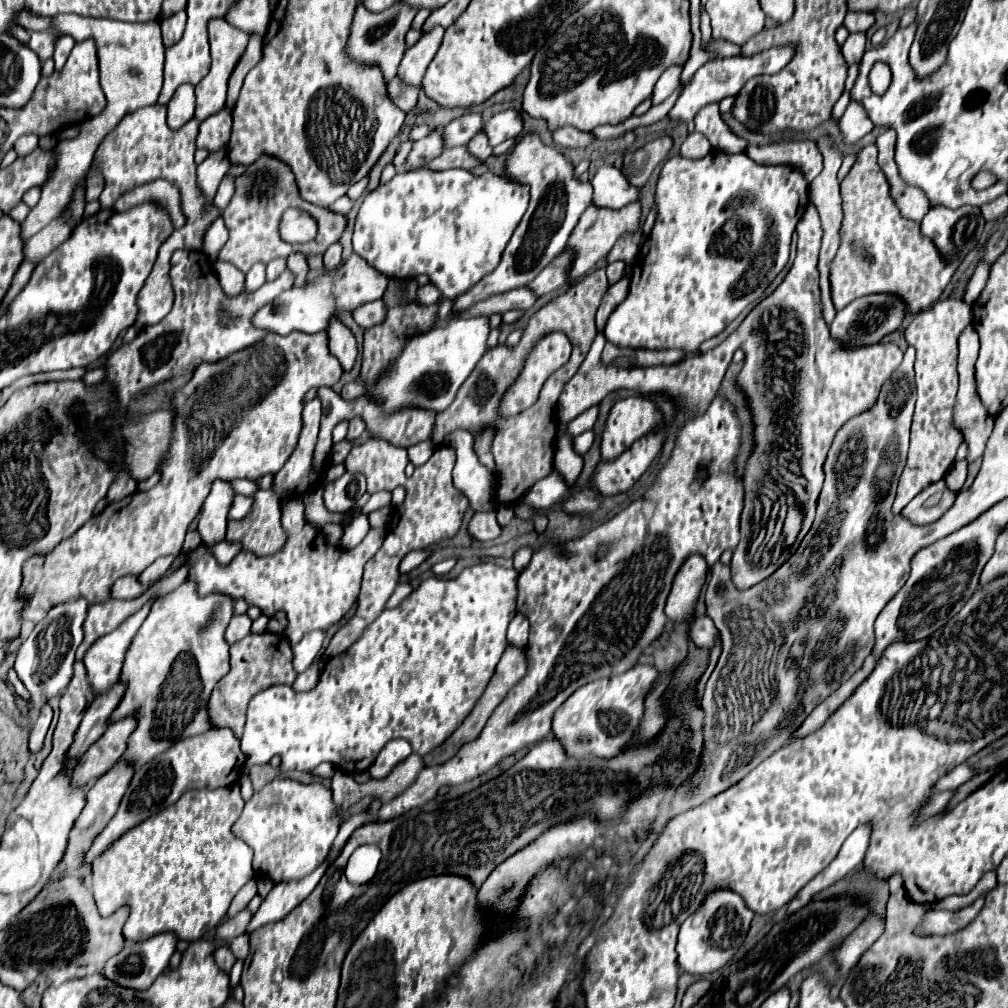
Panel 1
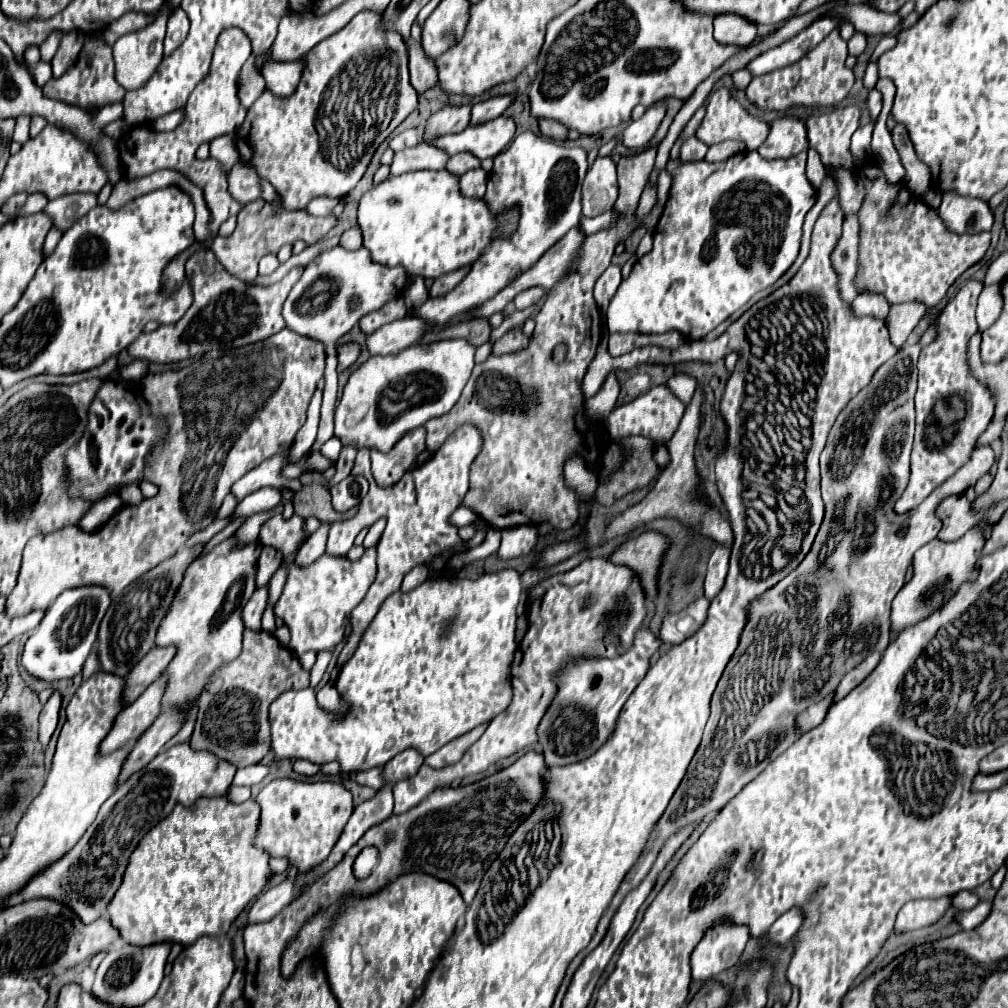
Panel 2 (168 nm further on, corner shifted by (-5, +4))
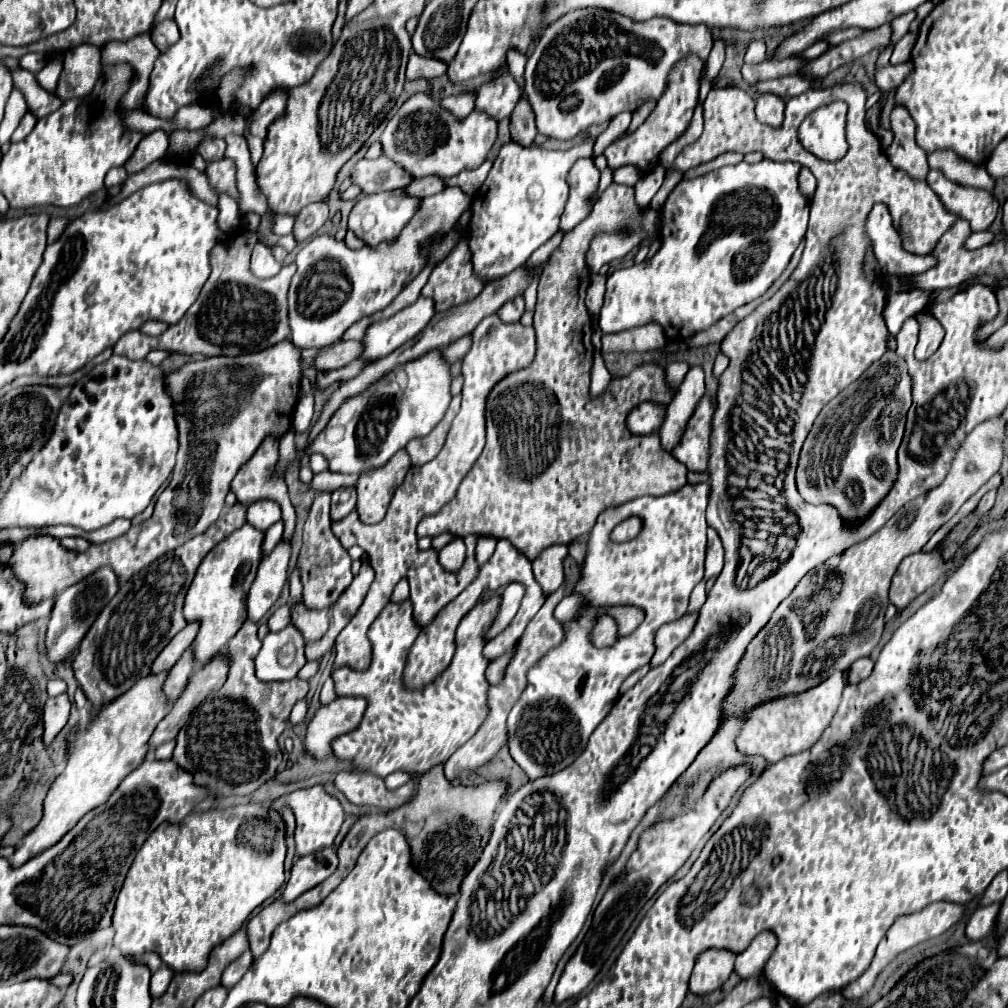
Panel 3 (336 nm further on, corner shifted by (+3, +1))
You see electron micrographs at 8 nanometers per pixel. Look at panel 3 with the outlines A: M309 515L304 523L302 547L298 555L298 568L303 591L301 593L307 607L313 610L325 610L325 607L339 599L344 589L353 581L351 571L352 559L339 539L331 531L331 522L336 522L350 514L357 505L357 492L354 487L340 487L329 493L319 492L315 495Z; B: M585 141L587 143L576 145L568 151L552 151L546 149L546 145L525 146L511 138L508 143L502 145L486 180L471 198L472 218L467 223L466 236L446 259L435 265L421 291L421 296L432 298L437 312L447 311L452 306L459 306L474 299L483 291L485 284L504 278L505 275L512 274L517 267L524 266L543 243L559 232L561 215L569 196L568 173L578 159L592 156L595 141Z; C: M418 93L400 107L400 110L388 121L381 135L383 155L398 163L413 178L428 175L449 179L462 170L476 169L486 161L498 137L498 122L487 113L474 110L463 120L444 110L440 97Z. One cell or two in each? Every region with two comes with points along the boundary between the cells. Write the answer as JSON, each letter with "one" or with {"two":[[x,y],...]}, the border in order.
{"A":{"two":[[331,493],[329,517],[332,520]]},"B":{"two":[[466,234],[472,269],[474,274],[484,284]]},"C":"one"}

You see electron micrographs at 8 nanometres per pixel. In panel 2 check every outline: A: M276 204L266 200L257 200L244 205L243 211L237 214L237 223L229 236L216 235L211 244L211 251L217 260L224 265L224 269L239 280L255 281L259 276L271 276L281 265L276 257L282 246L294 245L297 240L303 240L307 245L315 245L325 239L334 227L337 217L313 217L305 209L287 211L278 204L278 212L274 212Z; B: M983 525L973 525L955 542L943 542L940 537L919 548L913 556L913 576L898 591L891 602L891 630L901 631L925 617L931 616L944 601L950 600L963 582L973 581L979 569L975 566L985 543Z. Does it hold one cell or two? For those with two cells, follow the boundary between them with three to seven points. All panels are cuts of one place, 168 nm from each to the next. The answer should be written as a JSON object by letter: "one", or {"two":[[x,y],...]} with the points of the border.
{"A":{"two":[[275,254],[266,253],[259,260],[258,273]]},"B":"one"}

